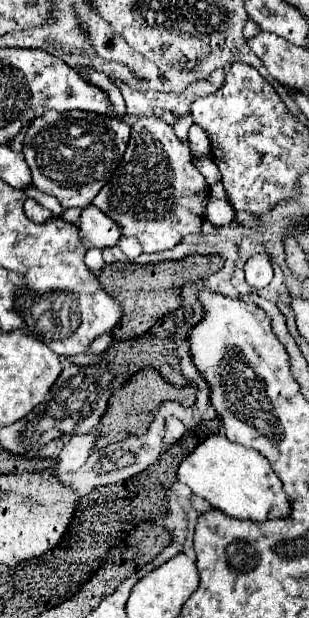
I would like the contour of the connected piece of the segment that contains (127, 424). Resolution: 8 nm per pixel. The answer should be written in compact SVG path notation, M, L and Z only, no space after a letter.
M141 368L139 372L135 372L121 388L119 392L113 392L113 398L109 398L109 404L107 404L107 410L97 426L99 430L99 436L97 436L97 442L95 442L95 448L103 448L111 442L117 442L117 440L123 440L125 436L131 436L131 434L141 434L145 432L147 428L147 422L153 418L153 408L157 408L161 402L165 400L175 400L183 406L189 406L189 404L195 404L197 400L197 386L193 382L189 382L181 370L173 370L171 372L159 372L159 378L153 374L153 368Z

